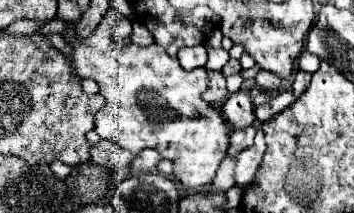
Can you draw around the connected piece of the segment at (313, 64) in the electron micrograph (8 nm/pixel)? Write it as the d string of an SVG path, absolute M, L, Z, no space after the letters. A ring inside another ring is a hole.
M303 52L299 56L299 68L305 70L305 72L315 72L319 68L319 58L313 56L313 54L309 54L309 52Z

